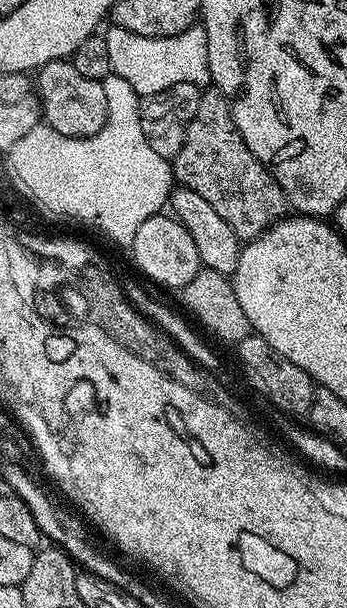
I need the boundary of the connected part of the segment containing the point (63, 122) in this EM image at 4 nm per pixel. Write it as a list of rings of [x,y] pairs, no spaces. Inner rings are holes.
[[[70,60],[50,61],[48,65],[38,70],[37,101],[41,106],[42,120],[54,131],[59,131],[63,135],[93,136],[105,125],[106,101],[103,82],[85,78],[74,69]]]

